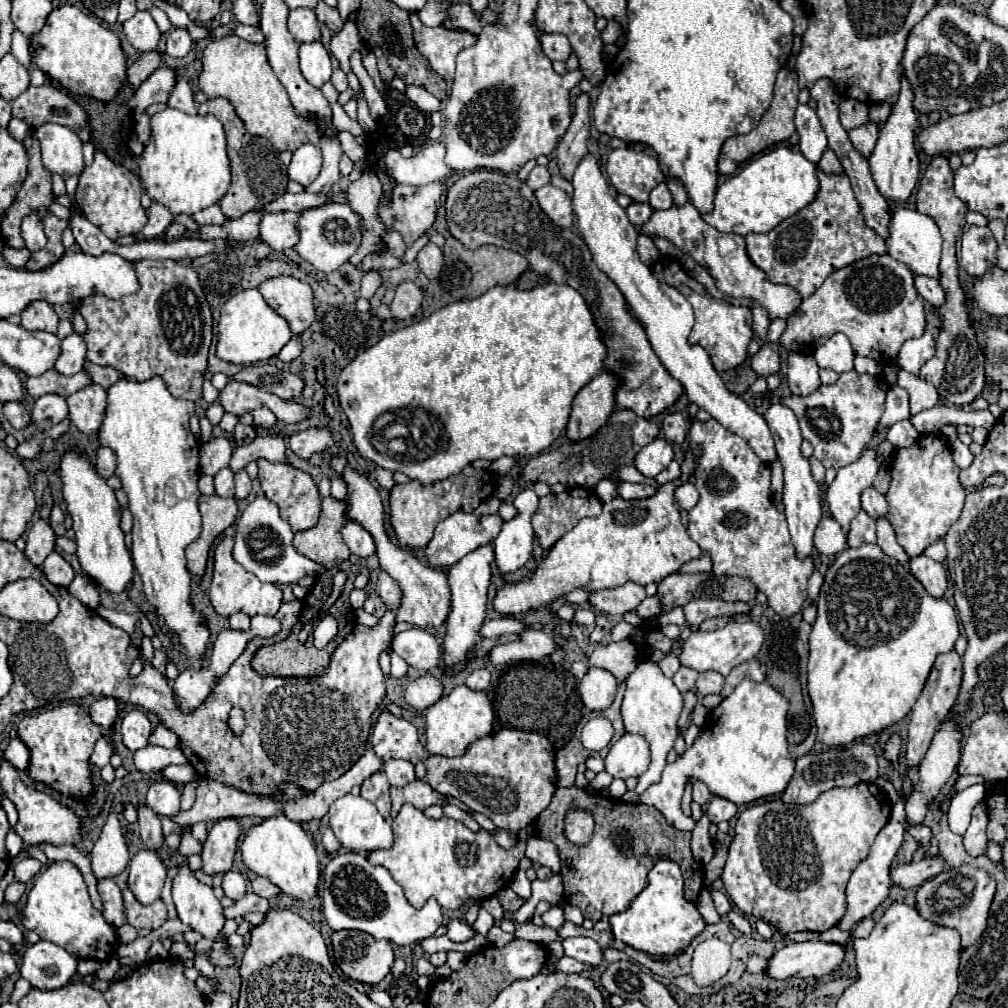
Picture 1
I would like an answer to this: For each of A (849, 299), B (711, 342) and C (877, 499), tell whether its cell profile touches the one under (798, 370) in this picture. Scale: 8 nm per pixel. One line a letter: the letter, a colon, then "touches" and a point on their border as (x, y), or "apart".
A: touches (800, 352)
B: apart
C: apart

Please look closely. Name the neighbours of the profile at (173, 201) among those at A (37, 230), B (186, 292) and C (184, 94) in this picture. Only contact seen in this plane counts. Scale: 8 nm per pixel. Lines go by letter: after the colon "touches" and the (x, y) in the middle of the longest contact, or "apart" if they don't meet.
A: apart
B: apart
C: touches (182, 111)

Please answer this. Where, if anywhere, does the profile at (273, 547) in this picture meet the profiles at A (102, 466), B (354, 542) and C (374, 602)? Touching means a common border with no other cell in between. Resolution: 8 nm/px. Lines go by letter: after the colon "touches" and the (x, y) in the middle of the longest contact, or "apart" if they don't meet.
A: apart
B: apart
C: apart

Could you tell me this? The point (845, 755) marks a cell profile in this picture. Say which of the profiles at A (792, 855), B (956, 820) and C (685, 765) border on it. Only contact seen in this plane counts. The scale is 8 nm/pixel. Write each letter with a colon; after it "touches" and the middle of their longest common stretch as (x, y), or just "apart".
A: touches (823, 792)
B: apart
C: touches (791, 776)

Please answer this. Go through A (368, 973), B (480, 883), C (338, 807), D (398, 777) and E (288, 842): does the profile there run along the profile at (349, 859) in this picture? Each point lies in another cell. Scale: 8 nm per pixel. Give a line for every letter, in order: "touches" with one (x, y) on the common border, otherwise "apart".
A: touches (367, 933)
B: touches (401, 886)
C: touches (354, 851)
D: apart
E: touches (321, 877)

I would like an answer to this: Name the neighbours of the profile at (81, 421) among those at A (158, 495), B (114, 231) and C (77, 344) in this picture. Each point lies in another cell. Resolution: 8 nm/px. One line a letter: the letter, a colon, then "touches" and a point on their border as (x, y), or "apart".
A: touches (105, 413)
B: apart
C: apart

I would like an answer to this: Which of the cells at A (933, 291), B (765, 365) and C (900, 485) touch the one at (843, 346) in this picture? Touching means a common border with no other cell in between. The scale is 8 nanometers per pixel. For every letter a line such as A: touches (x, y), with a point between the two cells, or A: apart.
A: apart
B: apart
C: apart

